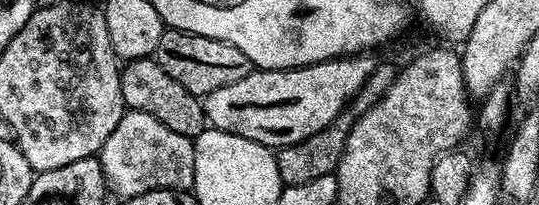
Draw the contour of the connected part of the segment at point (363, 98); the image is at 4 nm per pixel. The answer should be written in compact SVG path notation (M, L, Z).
M380 61L376 65L375 71L369 76L367 83L359 89L357 96L353 96L350 104L335 117L333 124L329 124L321 132L317 132L297 144L278 147L275 158L283 185L305 184L309 180L317 180L317 176L334 174L336 168L339 167L345 140L349 136L353 124L362 114L369 112L369 108L373 108L373 104L377 104L381 100L381 96L385 96L387 89L395 82L396 73L396 67L393 68L389 63Z

